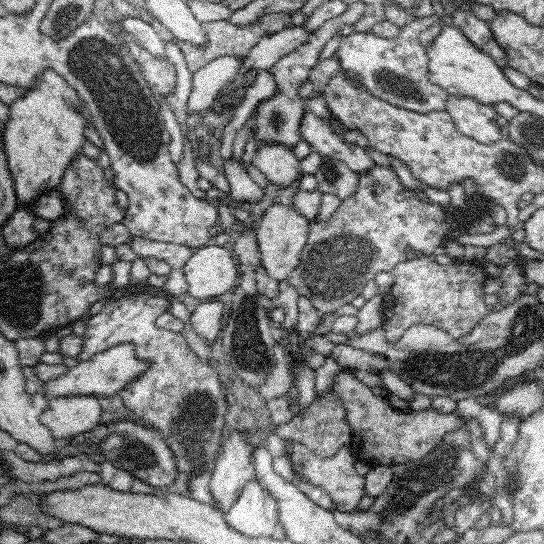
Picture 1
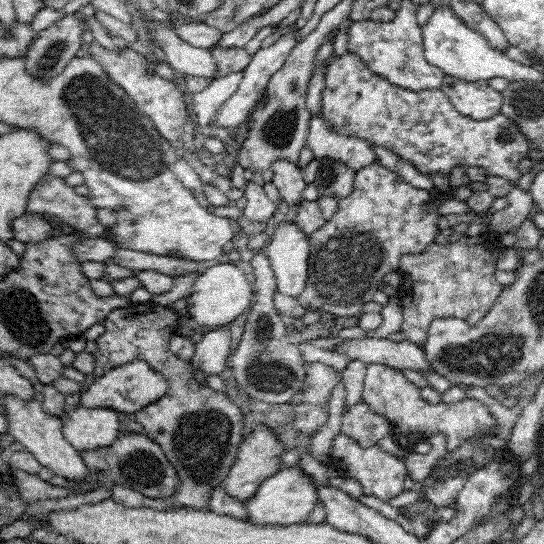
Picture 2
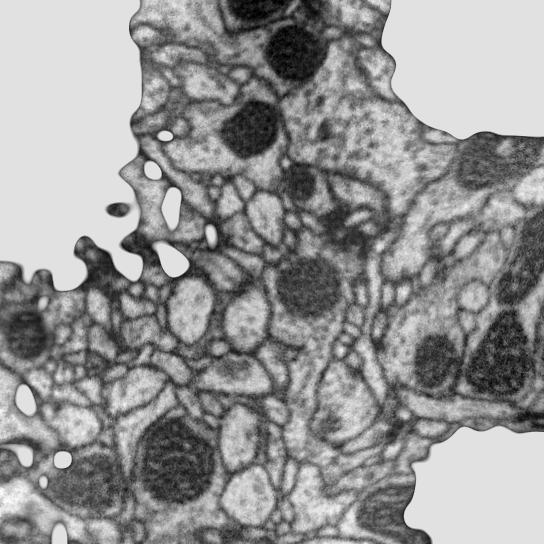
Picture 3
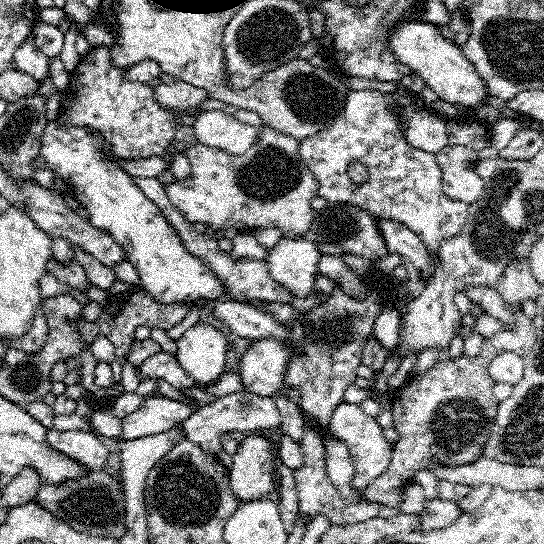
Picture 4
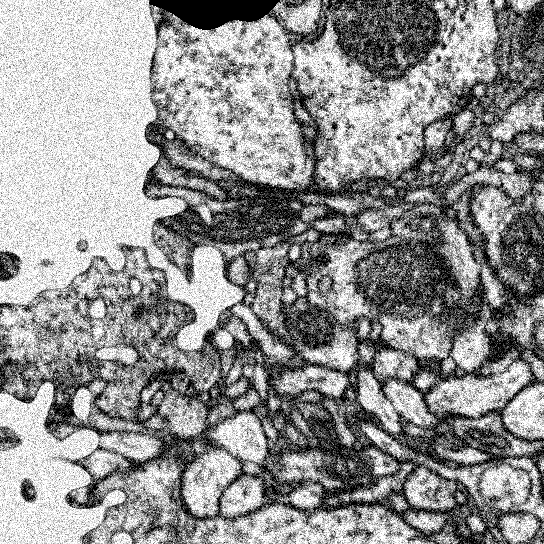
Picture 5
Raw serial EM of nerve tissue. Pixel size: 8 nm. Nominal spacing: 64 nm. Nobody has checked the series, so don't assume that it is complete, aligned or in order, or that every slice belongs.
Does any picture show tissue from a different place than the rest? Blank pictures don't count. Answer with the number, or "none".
5

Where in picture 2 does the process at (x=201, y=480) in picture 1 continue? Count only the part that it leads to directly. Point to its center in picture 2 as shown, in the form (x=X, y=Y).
(x=223, y=505)

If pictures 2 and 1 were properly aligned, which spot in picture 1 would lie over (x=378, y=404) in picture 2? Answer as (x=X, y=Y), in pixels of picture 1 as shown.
(x=343, y=411)

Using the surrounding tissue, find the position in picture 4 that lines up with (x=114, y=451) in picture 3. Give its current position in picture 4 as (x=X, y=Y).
(x=122, y=476)

